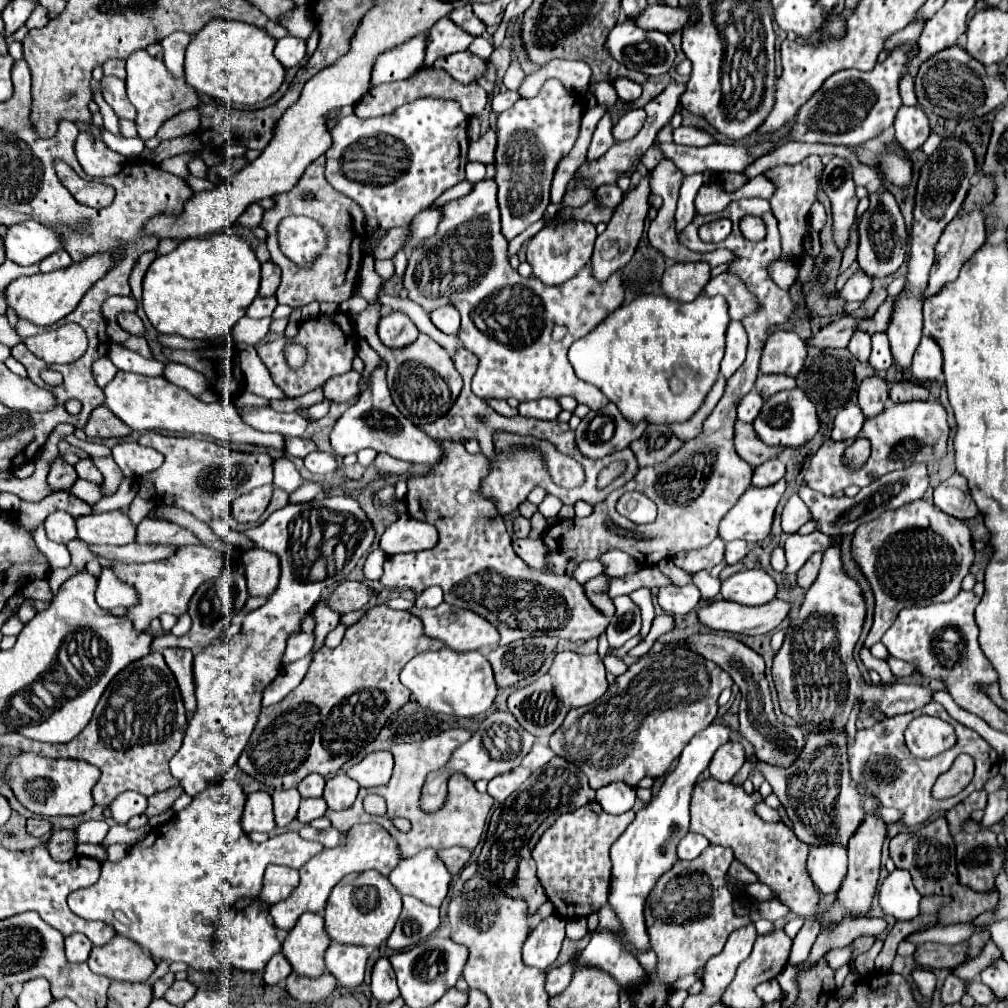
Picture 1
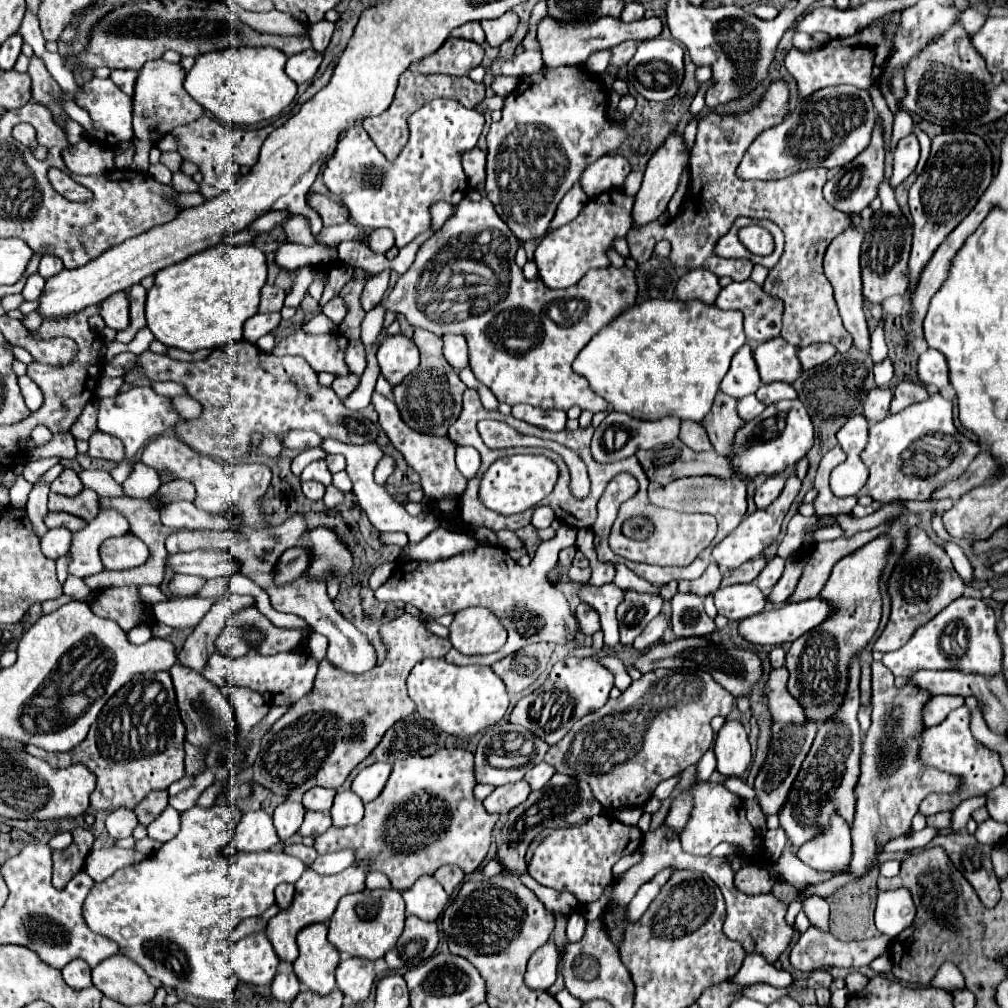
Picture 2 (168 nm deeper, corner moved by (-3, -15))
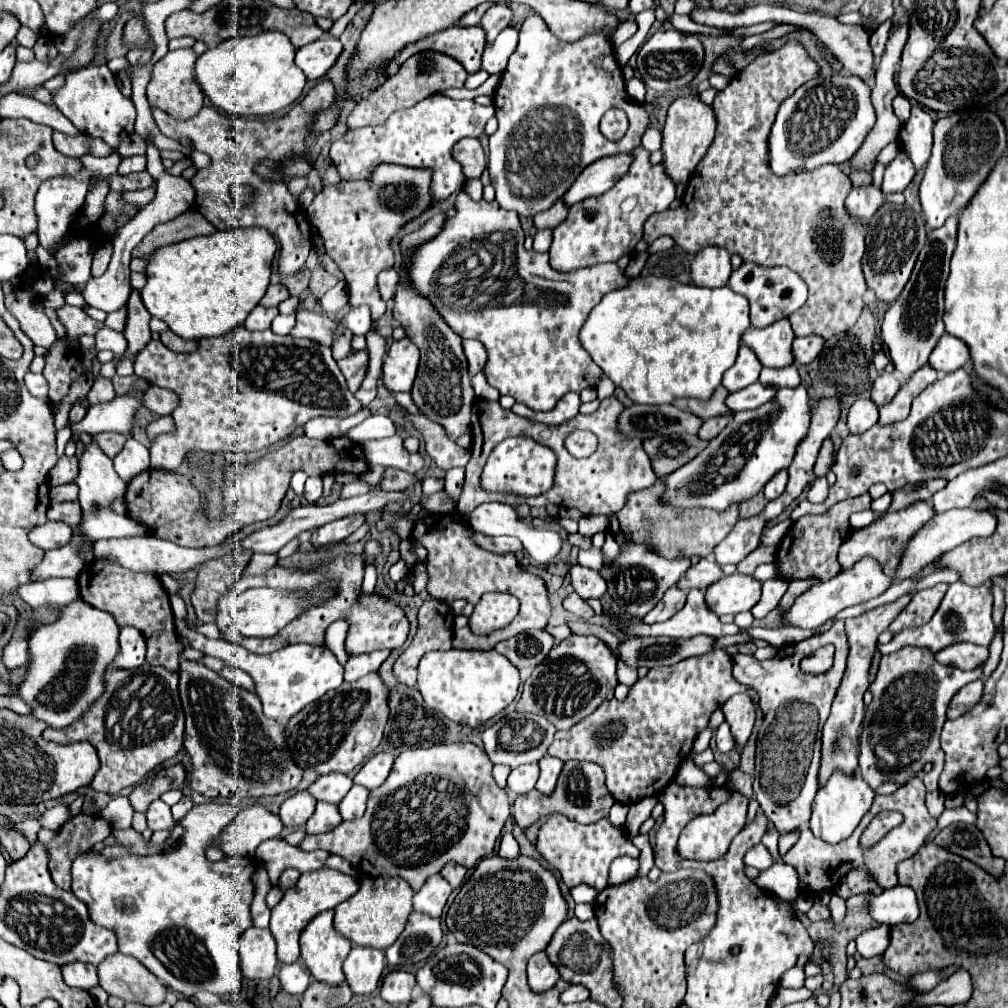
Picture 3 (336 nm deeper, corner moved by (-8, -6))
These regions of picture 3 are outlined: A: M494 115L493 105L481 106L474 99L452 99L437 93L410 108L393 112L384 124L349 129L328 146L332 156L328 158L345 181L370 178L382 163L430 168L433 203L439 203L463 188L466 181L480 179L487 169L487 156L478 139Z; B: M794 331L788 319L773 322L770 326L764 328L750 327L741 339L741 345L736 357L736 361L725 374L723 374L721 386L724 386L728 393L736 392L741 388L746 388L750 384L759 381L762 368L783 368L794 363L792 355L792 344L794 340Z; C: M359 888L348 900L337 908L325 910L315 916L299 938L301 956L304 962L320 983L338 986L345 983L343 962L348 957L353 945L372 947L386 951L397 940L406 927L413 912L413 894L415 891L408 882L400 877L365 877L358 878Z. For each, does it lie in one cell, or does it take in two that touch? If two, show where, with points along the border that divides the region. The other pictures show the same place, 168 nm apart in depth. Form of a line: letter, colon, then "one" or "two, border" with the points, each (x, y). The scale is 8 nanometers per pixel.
A: two, border (477, 139), (463, 137), (451, 149), (451, 155), (461, 165), (466, 180)
B: two, border (741, 343), (751, 349), (763, 366)
C: two, border (335, 909), (331, 923), (352, 945)

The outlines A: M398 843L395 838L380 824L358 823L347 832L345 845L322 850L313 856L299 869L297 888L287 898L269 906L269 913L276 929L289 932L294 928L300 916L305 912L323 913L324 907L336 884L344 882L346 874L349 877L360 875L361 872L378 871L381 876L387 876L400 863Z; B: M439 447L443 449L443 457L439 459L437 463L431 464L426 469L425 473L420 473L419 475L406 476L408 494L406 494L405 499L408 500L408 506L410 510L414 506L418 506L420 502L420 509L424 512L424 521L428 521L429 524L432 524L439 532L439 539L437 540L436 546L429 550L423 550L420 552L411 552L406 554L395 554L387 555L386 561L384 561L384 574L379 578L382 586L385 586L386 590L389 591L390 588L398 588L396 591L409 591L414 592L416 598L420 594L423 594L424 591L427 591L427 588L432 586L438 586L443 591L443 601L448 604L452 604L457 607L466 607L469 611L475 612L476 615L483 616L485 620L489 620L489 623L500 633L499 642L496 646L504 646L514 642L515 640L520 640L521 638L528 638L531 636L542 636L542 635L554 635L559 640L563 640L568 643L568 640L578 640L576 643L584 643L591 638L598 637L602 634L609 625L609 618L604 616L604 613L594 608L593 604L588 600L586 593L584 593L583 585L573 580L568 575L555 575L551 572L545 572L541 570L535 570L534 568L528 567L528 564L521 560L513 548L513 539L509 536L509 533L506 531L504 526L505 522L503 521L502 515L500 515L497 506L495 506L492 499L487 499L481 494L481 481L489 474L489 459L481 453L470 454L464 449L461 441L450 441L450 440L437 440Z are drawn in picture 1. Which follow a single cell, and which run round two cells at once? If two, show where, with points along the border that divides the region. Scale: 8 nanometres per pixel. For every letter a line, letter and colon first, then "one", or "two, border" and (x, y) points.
A: one
B: one

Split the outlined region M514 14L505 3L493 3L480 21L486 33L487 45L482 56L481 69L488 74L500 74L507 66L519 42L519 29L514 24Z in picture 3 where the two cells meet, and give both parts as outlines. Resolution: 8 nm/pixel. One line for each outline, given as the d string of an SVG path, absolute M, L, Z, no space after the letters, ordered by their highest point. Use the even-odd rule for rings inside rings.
M493 3L493 6L488 8L482 16L479 26L486 33L487 43L494 43L499 32L514 22L514 14L507 4Z
M516 24L505 26L494 43L487 43L483 56L481 69L488 74L500 74L507 66L513 50L517 48L519 42L519 29Z

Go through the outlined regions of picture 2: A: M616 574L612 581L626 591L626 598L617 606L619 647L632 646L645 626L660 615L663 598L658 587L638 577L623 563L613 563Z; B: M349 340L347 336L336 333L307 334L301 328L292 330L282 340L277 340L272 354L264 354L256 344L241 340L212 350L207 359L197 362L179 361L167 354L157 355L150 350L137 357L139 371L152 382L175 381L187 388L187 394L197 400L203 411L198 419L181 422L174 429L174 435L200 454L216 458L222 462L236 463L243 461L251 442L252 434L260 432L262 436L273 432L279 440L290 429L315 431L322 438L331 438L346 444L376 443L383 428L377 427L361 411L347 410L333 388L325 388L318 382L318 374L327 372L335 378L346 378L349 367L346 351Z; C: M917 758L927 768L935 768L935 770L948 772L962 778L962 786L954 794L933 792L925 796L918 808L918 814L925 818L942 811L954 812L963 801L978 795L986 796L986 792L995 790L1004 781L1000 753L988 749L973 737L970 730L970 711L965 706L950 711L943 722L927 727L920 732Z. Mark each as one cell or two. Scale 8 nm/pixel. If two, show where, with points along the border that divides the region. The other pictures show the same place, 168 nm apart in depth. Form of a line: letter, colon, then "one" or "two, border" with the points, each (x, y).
A: two, border (626, 591), (631, 589), (640, 593), (658, 593)
B: two, border (272, 354), (277, 356), (300, 355), (318, 373)
C: one

